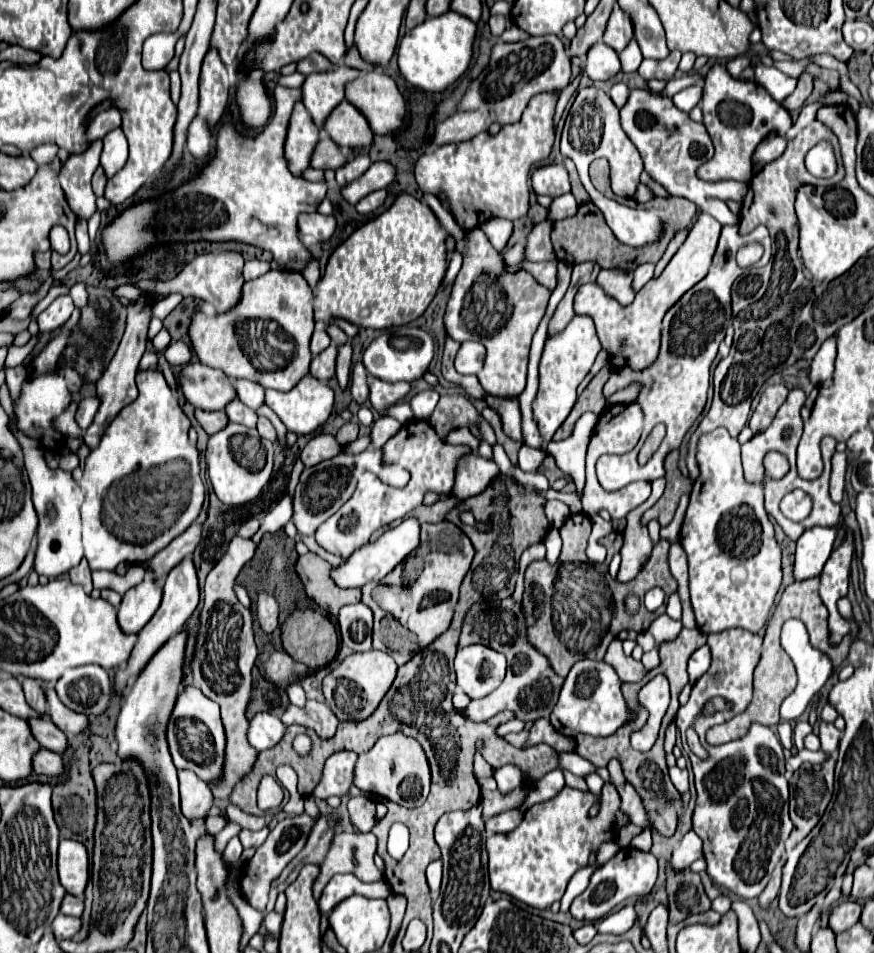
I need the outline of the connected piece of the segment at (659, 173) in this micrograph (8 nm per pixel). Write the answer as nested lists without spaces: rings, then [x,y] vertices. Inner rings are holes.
[[[630,89],[628,101],[620,109],[620,121],[622,121],[622,129],[640,151],[644,169],[650,173],[652,179],[662,183],[670,191],[670,195],[686,197],[696,205],[700,205],[702,199],[706,197],[718,197],[722,201],[732,199],[738,203],[744,199],[748,189],[746,183],[736,183],[736,181],[706,183],[696,177],[696,169],[700,167],[700,163],[706,163],[708,159],[712,159],[714,147],[706,127],[702,123],[692,121],[688,113],[680,111],[672,103],[670,97],[664,97],[648,89]]]

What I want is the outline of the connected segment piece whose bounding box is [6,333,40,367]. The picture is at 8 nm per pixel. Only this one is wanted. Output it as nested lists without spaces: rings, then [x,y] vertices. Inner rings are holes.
[[[40,333],[38,335],[32,335],[30,341],[24,345],[24,347],[10,347],[8,349],[8,357],[6,357],[6,367],[18,367],[22,365],[22,361],[32,353],[32,349],[36,347],[36,343],[40,341]]]

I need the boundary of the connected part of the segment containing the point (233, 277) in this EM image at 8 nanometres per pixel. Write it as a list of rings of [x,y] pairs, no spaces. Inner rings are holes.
[[[222,251],[222,253],[204,253],[192,259],[190,263],[184,265],[184,269],[170,281],[154,281],[152,289],[158,293],[182,293],[184,297],[198,297],[216,307],[218,313],[228,311],[234,307],[240,299],[242,291],[242,267],[244,267],[244,257],[238,251]]]

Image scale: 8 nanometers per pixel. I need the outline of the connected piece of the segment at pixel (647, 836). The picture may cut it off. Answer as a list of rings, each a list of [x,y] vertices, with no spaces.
[[[643,830],[639,835],[635,836],[630,844],[640,851],[649,852],[652,846],[652,832],[651,830]]]

